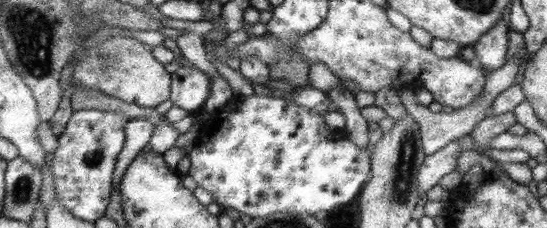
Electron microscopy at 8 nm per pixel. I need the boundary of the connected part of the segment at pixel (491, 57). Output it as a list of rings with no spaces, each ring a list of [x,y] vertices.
[[[499,18],[491,28],[485,31],[480,41],[472,44],[471,47],[476,57],[473,61],[474,65],[493,71],[504,64],[505,53],[507,53],[507,34],[510,28],[507,20],[503,18]]]

